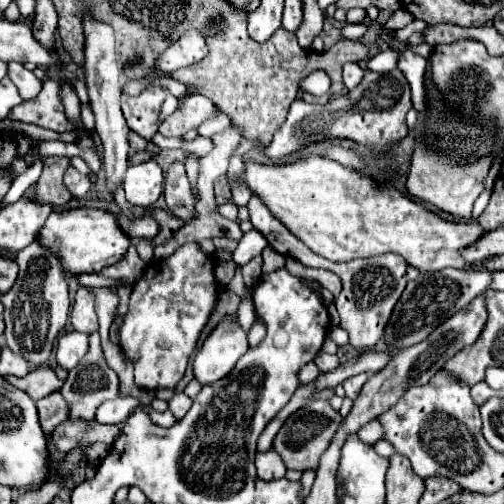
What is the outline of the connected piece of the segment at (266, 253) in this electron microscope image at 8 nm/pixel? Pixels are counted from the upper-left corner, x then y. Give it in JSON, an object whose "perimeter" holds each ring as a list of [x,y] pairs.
{"perimeter":[[[266,247],[264,251],[262,251],[262,257],[264,257],[264,263],[262,263],[262,273],[270,273],[270,271],[274,271],[274,269],[280,269],[280,267],[284,267],[284,255],[278,255],[272,247]]]}

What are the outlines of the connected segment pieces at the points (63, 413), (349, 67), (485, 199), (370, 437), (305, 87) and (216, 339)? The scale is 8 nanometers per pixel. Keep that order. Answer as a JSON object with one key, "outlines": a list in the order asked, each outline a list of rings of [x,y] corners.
{"outlines":[[[[56,391],[44,399],[36,401],[38,417],[40,417],[40,427],[44,431],[44,435],[50,435],[50,431],[68,419],[68,407],[66,401],[62,399],[62,395]]],[[[346,63],[346,67],[344,67],[344,85],[346,85],[346,89],[352,91],[362,81],[362,77],[364,77],[364,69],[358,63]]],[[[484,190],[476,199],[473,206],[473,212],[472,212],[473,218],[478,218],[481,215],[481,213],[484,211],[484,209],[486,208],[489,202],[491,193],[492,190]]],[[[372,421],[372,423],[368,423],[366,427],[362,427],[362,429],[358,431],[358,437],[360,437],[360,441],[372,445],[372,443],[376,443],[378,439],[382,439],[382,425],[380,425],[378,421]]],[[[316,69],[312,73],[308,73],[302,81],[300,81],[300,91],[304,93],[312,93],[312,95],[324,95],[330,89],[330,77],[326,71]]],[[[226,319],[206,337],[202,347],[198,349],[192,365],[194,377],[202,385],[210,385],[218,379],[224,379],[246,351],[246,333],[236,321]]]]}

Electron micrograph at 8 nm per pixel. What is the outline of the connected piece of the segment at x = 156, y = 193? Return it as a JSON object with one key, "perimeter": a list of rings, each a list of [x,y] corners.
{"perimeter":[[[146,161],[140,165],[132,165],[126,171],[126,199],[136,207],[150,207],[162,195],[164,175],[156,161]]]}

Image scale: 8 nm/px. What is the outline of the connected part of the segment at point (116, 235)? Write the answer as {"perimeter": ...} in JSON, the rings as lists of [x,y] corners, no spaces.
{"perimeter":[[[88,207],[50,213],[46,223],[38,231],[36,241],[60,259],[66,273],[100,273],[104,267],[120,261],[130,245],[126,235],[116,225],[112,213]]]}

